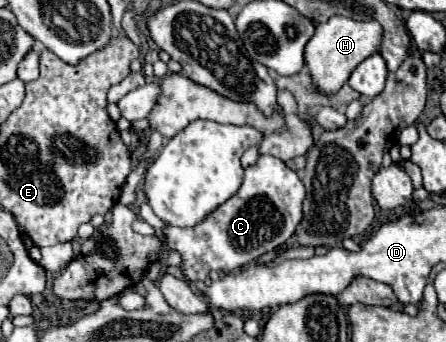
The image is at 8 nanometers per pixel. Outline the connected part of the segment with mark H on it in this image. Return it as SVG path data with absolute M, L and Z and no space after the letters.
M333 16L325 24L319 24L311 42L307 42L305 50L305 64L311 74L311 82L315 90L321 94L337 94L341 86L349 80L351 72L359 62L367 56L375 54L381 44L381 24L371 22L357 22L345 16Z

